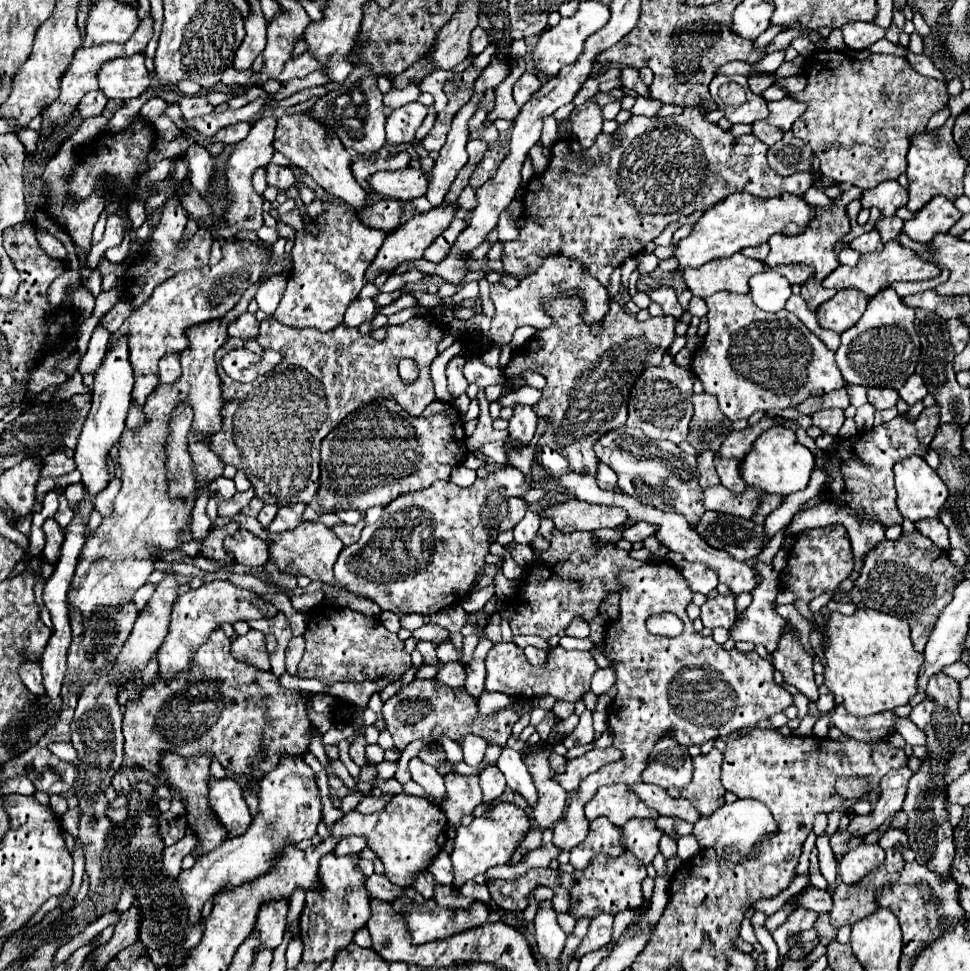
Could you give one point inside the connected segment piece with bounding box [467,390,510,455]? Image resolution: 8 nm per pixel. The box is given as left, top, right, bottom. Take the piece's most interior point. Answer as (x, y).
(484, 433)

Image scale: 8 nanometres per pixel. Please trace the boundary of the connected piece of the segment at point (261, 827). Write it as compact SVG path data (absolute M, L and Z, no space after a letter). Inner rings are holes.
M282 754L276 770L262 778L260 788L264 790L258 794L260 812L246 834L228 838L220 848L208 852L206 856L200 856L190 870L180 872L180 876L176 878L176 886L182 892L190 926L202 922L200 910L204 902L212 900L216 892L224 890L226 886L236 886L262 876L264 872L268 872L268 868L272 868L270 860L280 854L280 848L284 844L312 838L316 834L316 826L322 814L320 788L316 784L314 770L302 760L302 756Z

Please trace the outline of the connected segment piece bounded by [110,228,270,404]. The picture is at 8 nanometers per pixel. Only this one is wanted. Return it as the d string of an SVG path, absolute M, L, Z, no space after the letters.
M212 228L212 238L222 246L222 260L216 266L202 266L192 268L186 272L178 272L168 278L164 284L158 284L152 296L128 316L118 332L112 334L110 342L116 336L130 334L128 348L130 348L130 362L134 368L134 392L132 398L138 404L144 404L148 392L158 386L158 360L168 352L182 352L188 346L186 330L190 326L198 326L202 322L222 318L230 308L238 304L242 294L260 280L264 264L270 260L270 252L266 242L250 242L250 240L224 240Z

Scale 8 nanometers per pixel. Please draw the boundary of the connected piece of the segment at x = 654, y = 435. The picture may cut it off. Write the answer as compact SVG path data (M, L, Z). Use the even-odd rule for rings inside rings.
M670 350L664 354L664 360L660 366L646 368L636 378L630 398L628 398L628 420L626 426L640 428L650 440L670 440L674 444L680 444L688 436L688 424L692 420L694 408L692 408L692 382L694 374L692 370L678 366L674 362L674 356Z

